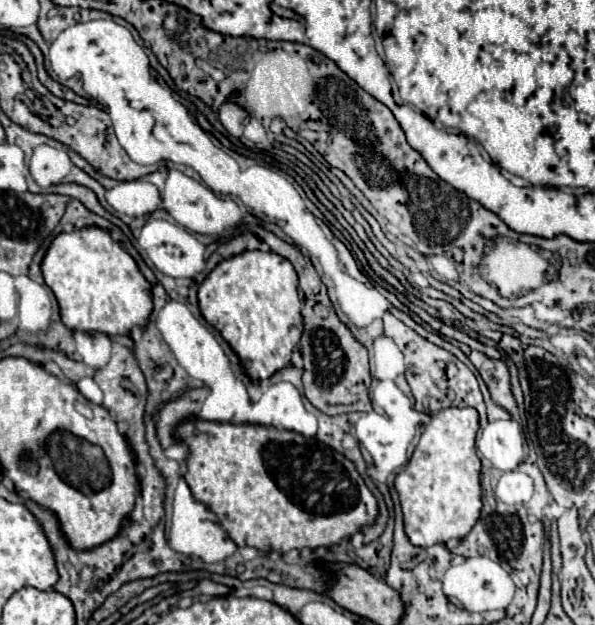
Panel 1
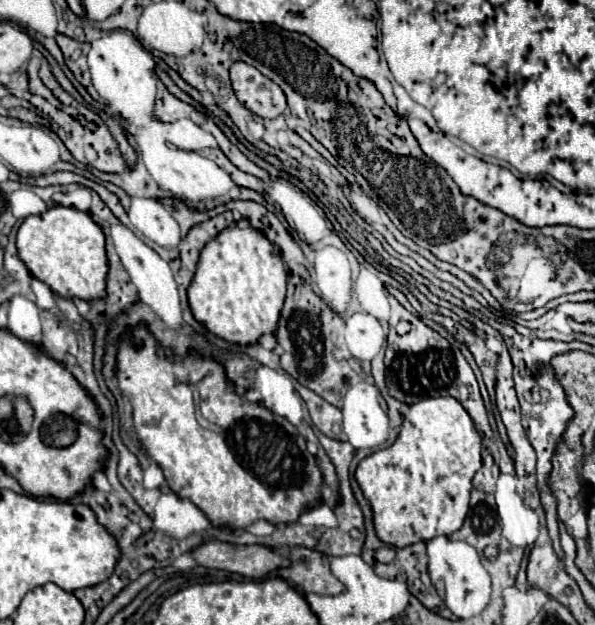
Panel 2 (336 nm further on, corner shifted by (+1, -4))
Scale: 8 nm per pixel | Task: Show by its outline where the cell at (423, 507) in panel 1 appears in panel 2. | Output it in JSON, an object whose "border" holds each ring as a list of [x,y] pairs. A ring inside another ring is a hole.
{"border":[[[428,397],[410,405],[396,441],[356,467],[356,481],[370,501],[378,539],[406,547],[458,531],[468,513],[472,477],[482,467],[480,449],[482,437],[454,397]]]}

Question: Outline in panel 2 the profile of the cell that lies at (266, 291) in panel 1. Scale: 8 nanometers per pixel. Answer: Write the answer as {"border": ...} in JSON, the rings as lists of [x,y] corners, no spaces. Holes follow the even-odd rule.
{"border":[[[226,227],[200,251],[196,275],[188,287],[188,303],[196,321],[214,335],[238,343],[256,343],[260,335],[274,333],[286,297],[288,271],[276,247],[258,229]]]}

